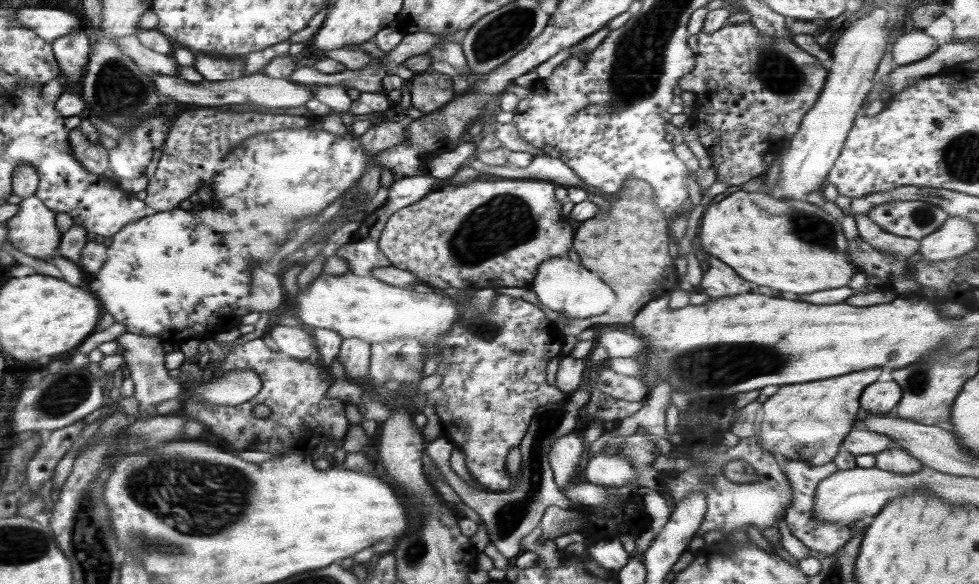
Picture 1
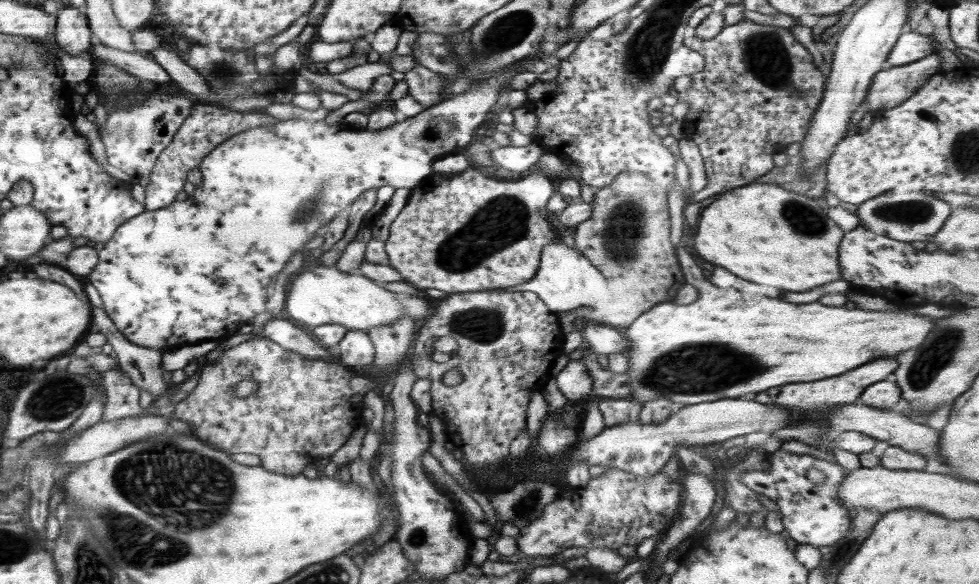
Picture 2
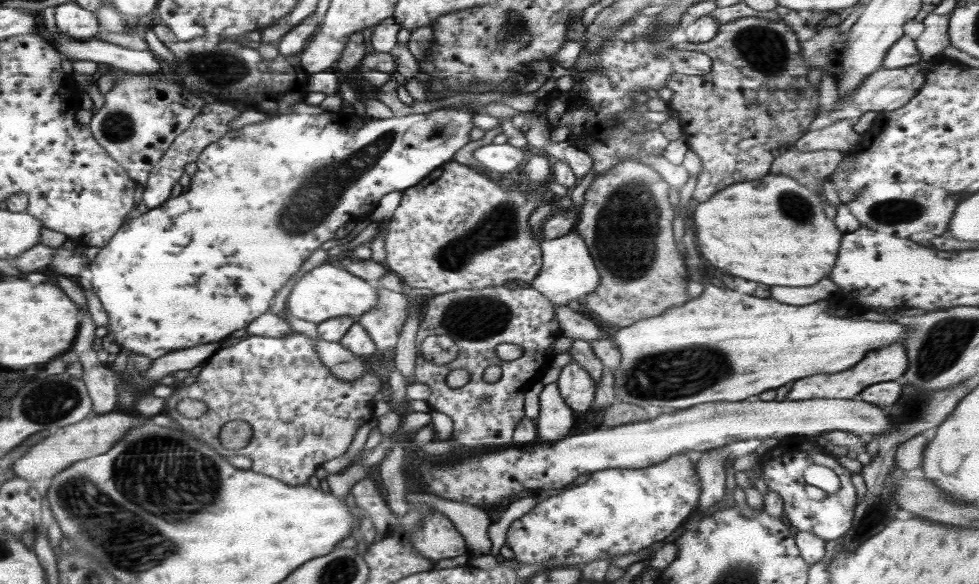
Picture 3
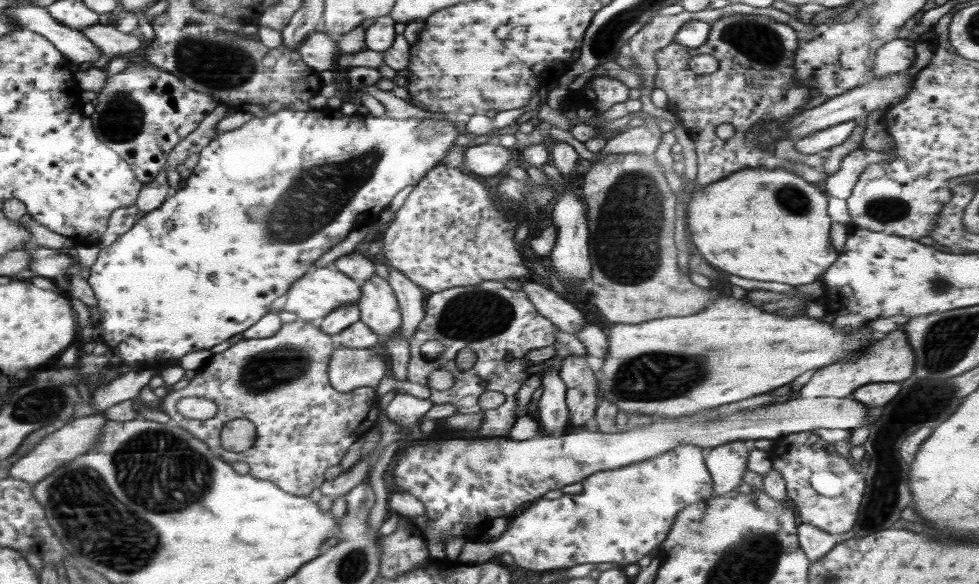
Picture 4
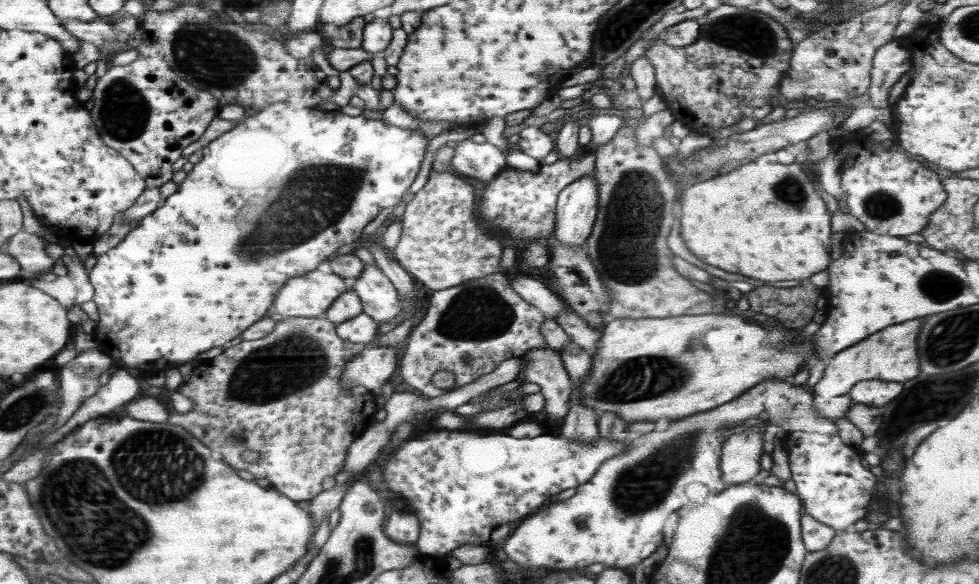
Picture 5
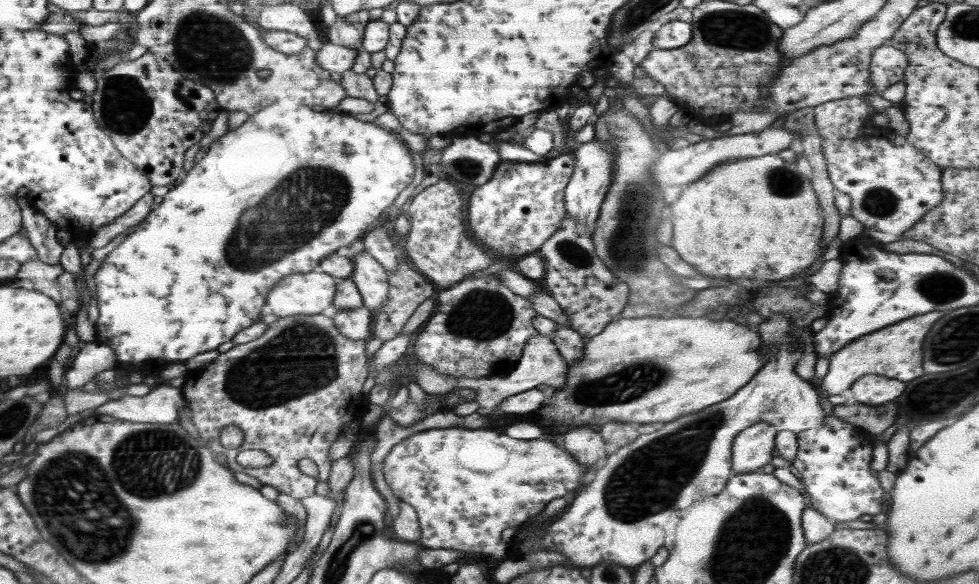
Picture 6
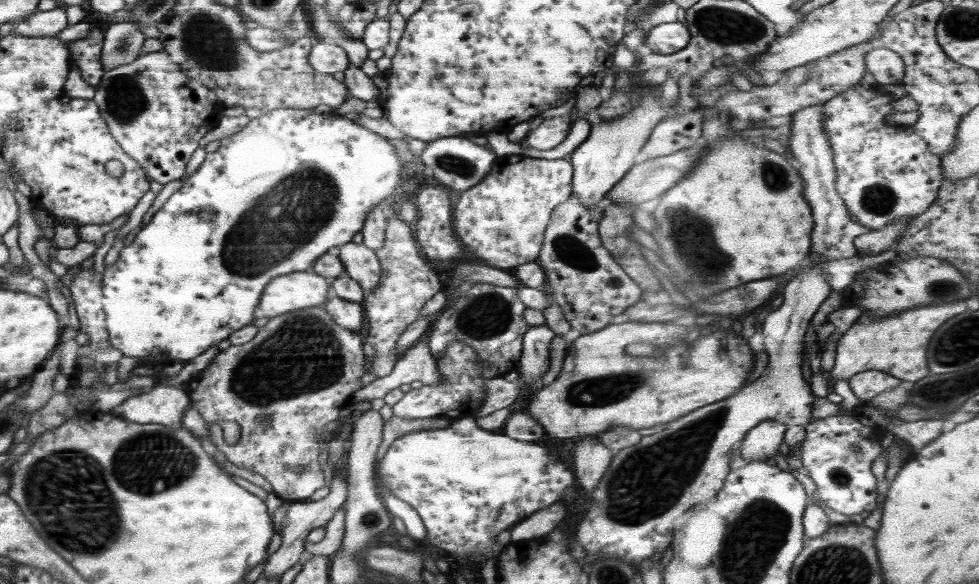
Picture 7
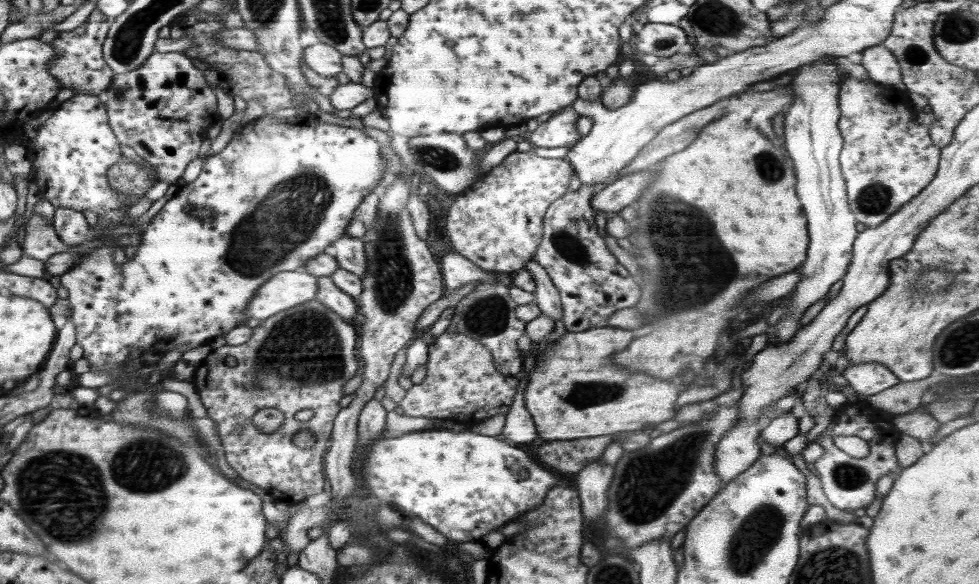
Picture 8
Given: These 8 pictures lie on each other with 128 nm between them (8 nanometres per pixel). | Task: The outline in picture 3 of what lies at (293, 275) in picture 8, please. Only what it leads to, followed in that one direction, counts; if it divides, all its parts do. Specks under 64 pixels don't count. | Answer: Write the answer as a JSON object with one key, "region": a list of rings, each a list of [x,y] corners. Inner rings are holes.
{"region":[[[334,261],[304,273],[292,284],[292,291],[286,301],[286,311],[298,318],[320,324],[328,318],[341,316],[354,317],[355,322],[367,311],[376,306],[378,293],[375,283],[358,278],[340,268]]]}

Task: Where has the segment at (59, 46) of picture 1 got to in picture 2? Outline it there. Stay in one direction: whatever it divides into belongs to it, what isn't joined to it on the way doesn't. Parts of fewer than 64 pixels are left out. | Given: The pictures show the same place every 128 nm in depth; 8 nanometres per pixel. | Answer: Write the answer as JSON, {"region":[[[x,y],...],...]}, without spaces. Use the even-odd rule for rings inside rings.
{"region":[[[68,4],[61,7],[56,15],[56,28],[53,34],[58,46],[72,56],[86,53],[93,43],[87,15],[81,8]]]}

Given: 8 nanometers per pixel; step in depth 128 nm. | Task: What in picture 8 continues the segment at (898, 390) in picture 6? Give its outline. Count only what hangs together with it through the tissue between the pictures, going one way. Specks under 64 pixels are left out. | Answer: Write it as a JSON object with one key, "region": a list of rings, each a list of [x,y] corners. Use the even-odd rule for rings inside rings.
{"region":[[[876,362],[848,365],[841,381],[853,388],[856,393],[867,396],[878,394],[901,382],[887,366]]]}

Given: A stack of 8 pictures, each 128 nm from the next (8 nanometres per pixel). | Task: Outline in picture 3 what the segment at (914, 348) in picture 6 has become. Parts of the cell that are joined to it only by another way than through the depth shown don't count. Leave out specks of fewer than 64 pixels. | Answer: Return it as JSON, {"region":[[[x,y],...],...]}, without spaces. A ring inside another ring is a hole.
{"region":[[[892,344],[880,350],[874,350],[872,354],[866,354],[864,362],[852,366],[850,370],[844,370],[840,374],[816,374],[810,378],[802,378],[794,384],[794,388],[788,394],[788,400],[808,400],[812,398],[854,398],[856,394],[860,394],[866,386],[876,384],[877,382],[888,382],[896,380],[902,376],[902,372],[906,372],[908,368],[908,358],[906,358],[906,350],[900,344]]]}

